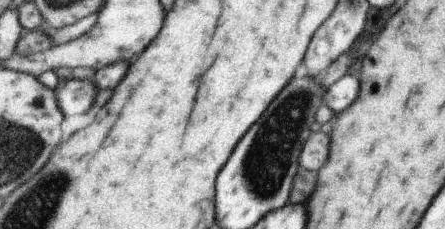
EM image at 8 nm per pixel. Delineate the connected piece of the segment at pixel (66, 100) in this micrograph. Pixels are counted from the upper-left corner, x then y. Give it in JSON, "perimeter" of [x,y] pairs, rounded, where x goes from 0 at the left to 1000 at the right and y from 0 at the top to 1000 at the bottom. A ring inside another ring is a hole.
{"perimeter":[[[213,341],[153,349],[139,358],[139,376],[130,384],[128,424],[148,502],[202,498],[220,428],[220,367]]]}

